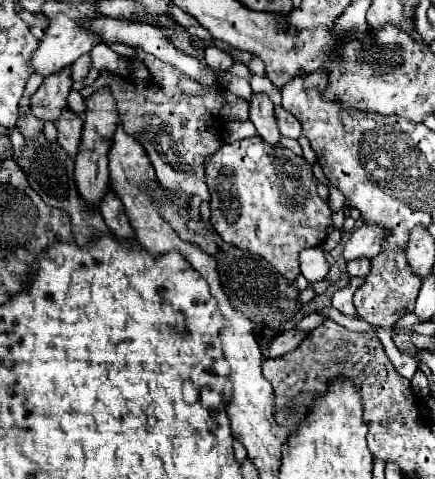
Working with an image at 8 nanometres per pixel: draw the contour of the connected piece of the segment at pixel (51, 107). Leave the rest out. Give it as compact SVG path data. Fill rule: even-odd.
M67 67L63 73L55 73L55 77L47 77L41 87L31 95L31 115L39 121L57 121L59 115L67 109L67 95L71 91L71 69Z

